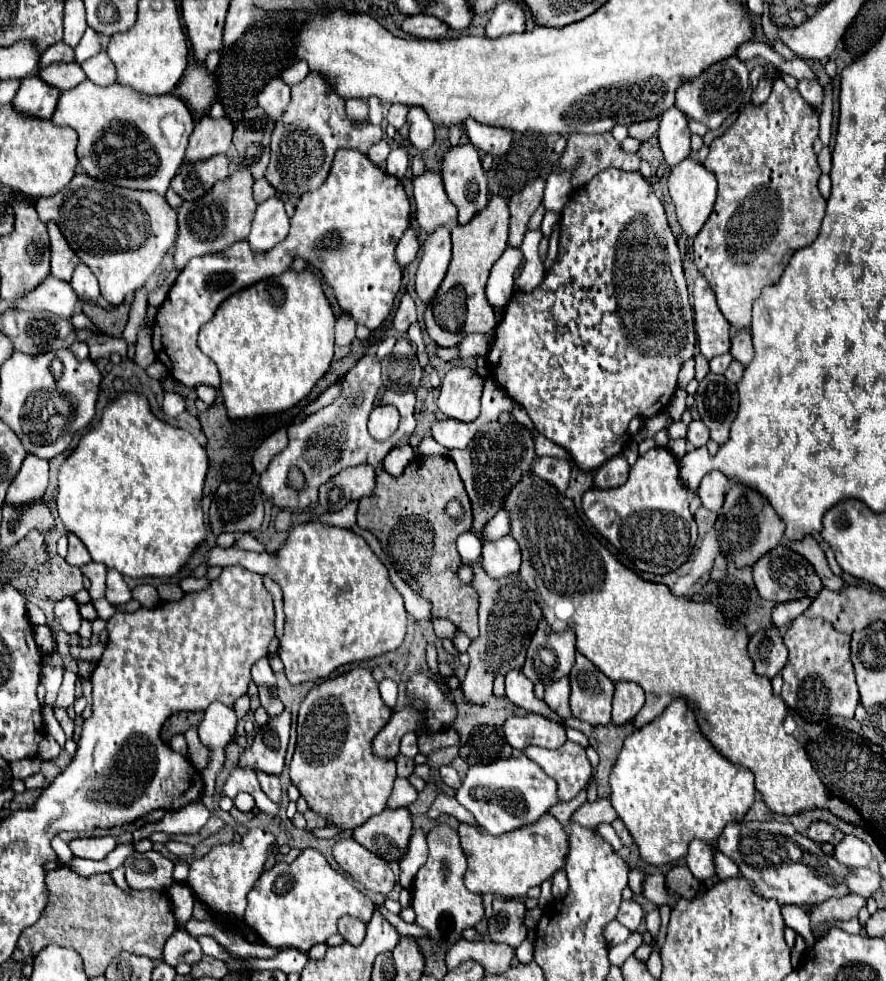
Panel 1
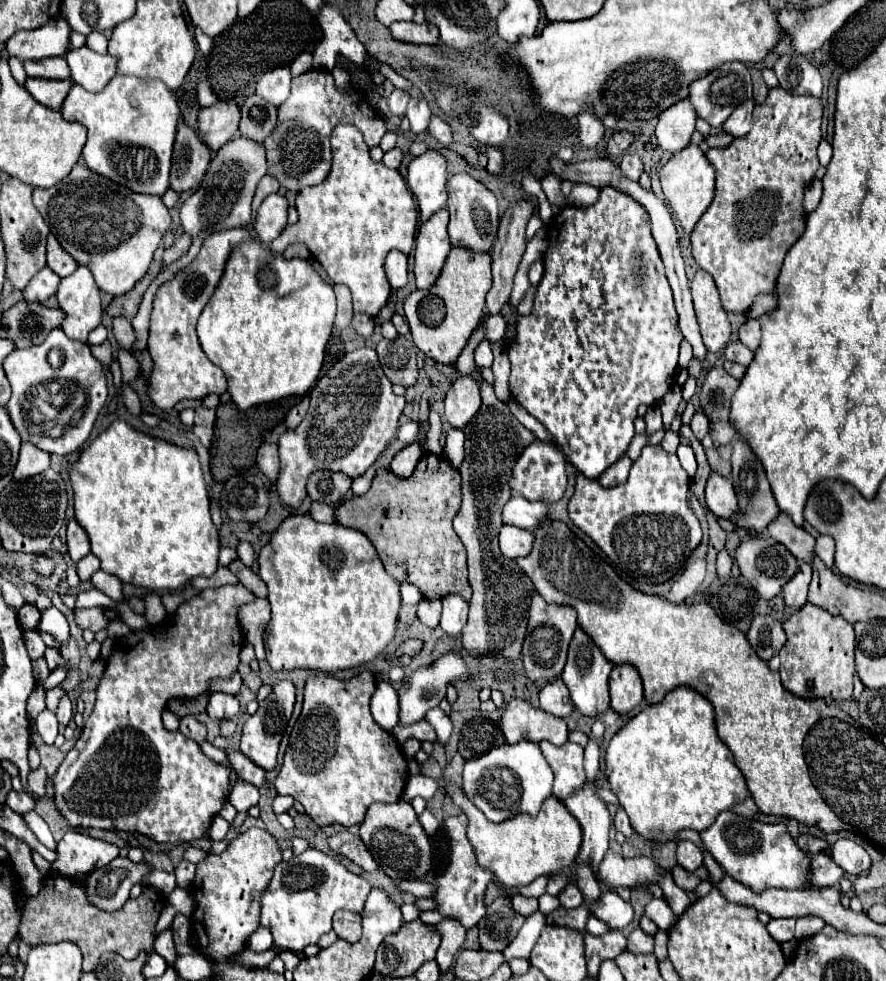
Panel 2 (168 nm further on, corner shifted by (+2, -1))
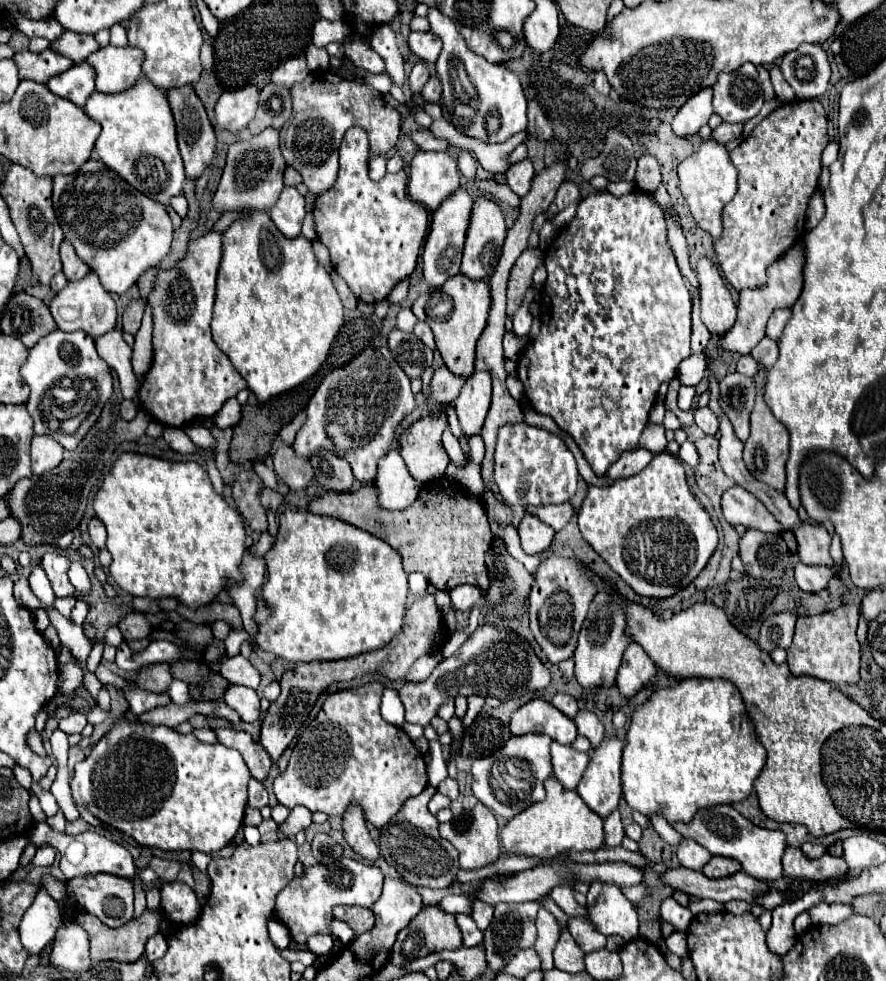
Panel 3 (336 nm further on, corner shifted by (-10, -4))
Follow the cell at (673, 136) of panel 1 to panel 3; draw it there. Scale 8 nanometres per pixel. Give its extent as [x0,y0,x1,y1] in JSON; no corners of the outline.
[673,88,713,136]

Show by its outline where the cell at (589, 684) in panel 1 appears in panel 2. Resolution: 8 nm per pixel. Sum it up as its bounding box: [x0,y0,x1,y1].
[561,629,613,717]

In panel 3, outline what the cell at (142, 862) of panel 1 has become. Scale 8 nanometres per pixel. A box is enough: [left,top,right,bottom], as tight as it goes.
[67,874,133,928]

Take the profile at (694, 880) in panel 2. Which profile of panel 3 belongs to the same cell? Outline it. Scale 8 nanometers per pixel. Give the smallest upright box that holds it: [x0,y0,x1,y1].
[701,856,741,878]

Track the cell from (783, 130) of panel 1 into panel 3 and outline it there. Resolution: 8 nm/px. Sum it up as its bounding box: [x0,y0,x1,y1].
[715,100,829,290]

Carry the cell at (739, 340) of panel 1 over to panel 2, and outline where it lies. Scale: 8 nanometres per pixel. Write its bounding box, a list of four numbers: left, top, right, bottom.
[739,319,761,351]

